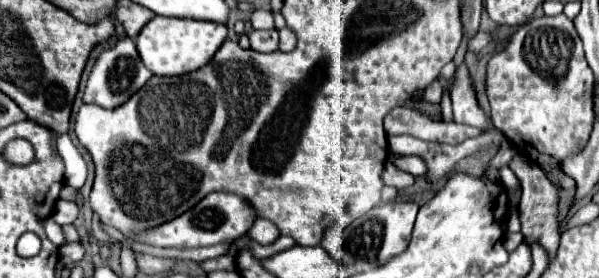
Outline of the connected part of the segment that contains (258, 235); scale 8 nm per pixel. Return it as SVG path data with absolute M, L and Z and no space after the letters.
M256 220L246 236L250 236L258 244L272 244L280 236L280 230L268 220Z

